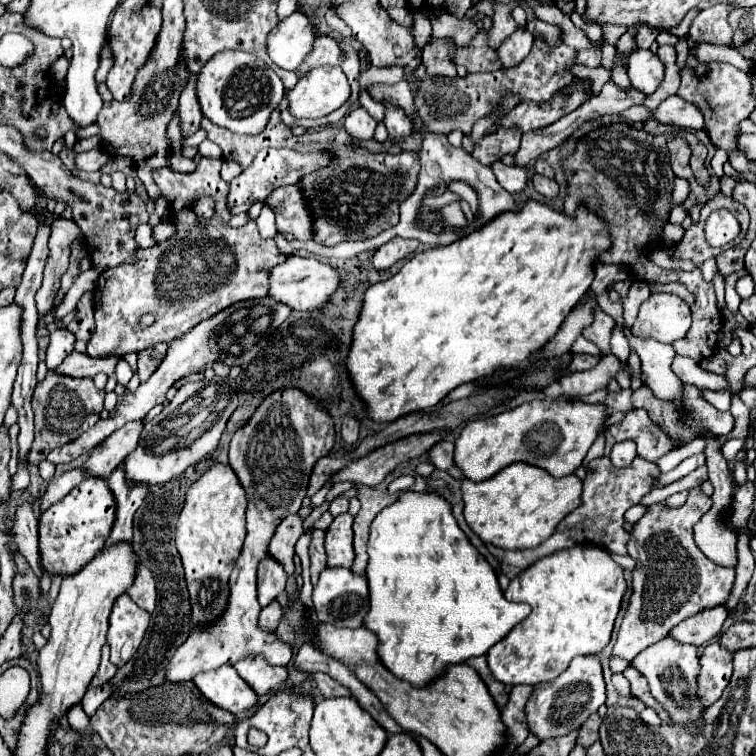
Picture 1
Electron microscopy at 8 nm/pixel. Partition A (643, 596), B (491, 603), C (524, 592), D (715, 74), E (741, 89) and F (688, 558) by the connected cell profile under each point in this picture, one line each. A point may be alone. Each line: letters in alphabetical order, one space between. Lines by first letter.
A F
B
C
D E

